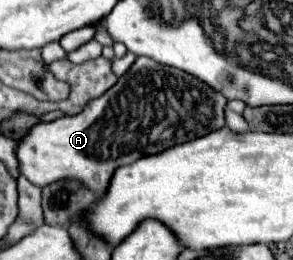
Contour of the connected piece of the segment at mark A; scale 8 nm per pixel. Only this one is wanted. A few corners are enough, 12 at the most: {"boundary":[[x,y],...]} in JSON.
{"boundary":[[140,56],[18,170],[104,194],[118,166],[222,128],[226,98]]}

